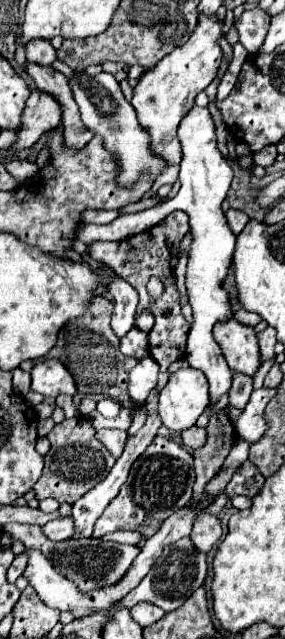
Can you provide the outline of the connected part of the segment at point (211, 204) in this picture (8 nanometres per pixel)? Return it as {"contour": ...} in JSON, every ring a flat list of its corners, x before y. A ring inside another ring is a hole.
{"contour":[[192,107,190,113,180,123,178,137,180,137,182,153,184,153,182,163,180,163,182,187,178,195,156,207,122,215,110,225,82,225,78,231,78,239,86,245,94,241,102,241,102,239,120,242,149,231,174,211,184,211,188,215,192,245,190,245,188,267,186,267,186,289,188,289,188,303,192,307,194,321,188,331,186,357,190,365,196,365,196,369,200,369,206,375,208,385,210,385,210,399,216,403,232,385,232,371,228,369,222,357,222,351,218,349,218,343,212,337,214,325,224,323,232,317,230,295,222,287,228,275,228,269,232,265,232,255,234,255,234,233,228,227,228,221,222,211,222,201,226,199,226,193,232,183,232,167,216,147,216,129,214,129,214,121,208,109]]}

